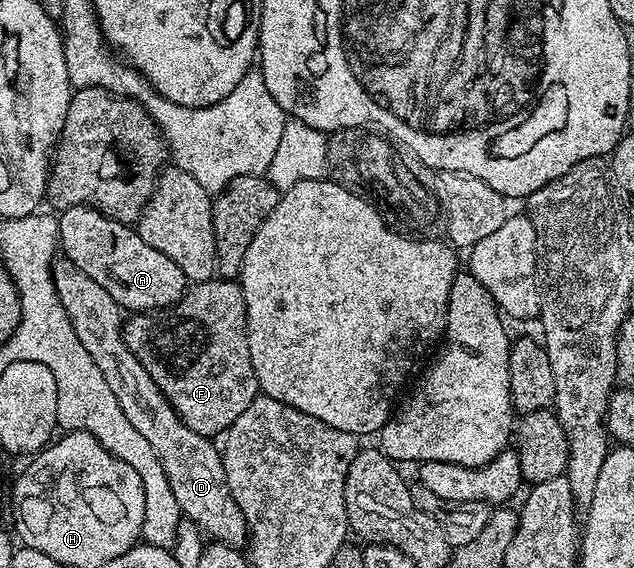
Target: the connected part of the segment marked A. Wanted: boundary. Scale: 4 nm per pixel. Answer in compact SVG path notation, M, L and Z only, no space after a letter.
M75 204L72 208L64 208L58 213L59 222L59 248L62 255L70 260L77 270L89 274L93 282L98 282L104 290L109 290L109 298L119 303L120 308L131 314L146 314L156 310L167 310L175 305L183 293L188 291L189 281L181 269L161 254L161 250L153 250L145 238L132 225L122 224L97 210L87 208L83 204Z

